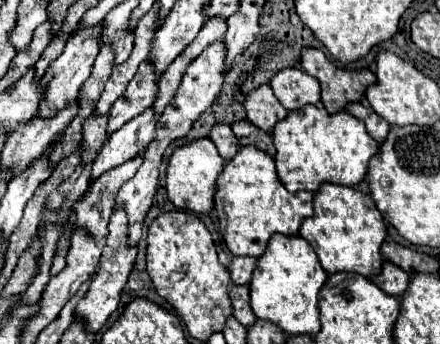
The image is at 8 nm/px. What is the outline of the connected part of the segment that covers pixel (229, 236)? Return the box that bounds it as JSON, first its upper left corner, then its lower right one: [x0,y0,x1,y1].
[214,147,312,257]

